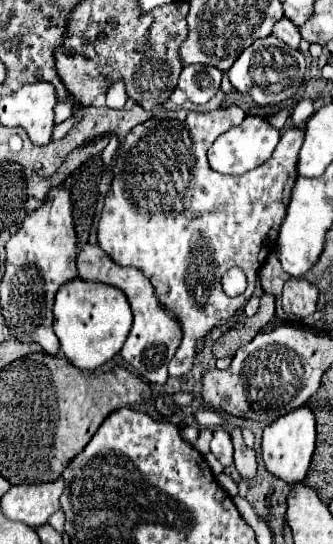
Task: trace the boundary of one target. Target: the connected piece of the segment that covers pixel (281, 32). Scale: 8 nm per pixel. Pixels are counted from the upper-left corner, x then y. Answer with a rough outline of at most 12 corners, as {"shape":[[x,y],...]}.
{"shape":[[282,17],[272,35],[298,49],[300,33],[290,19]]}

